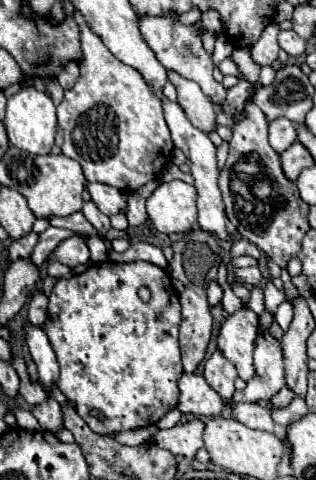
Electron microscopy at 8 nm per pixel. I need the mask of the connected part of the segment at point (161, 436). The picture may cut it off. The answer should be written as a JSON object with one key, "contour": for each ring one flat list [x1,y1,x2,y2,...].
{"contour":[[190,420,186,424,176,424,174,428,168,430,158,430,152,436,152,442,160,448,170,450,172,454,194,458,196,452,204,446,202,434,204,434,204,422]]}

